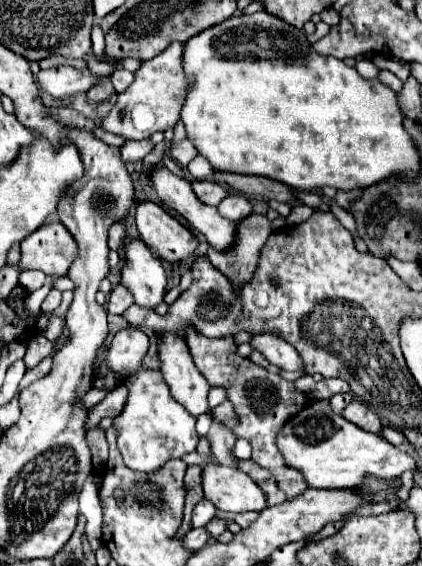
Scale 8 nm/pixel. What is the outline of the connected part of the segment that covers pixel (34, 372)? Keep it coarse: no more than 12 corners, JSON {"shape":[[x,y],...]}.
{"shape":[[51,357],[43,359],[37,367],[27,369],[19,389],[45,377],[51,369]]}

